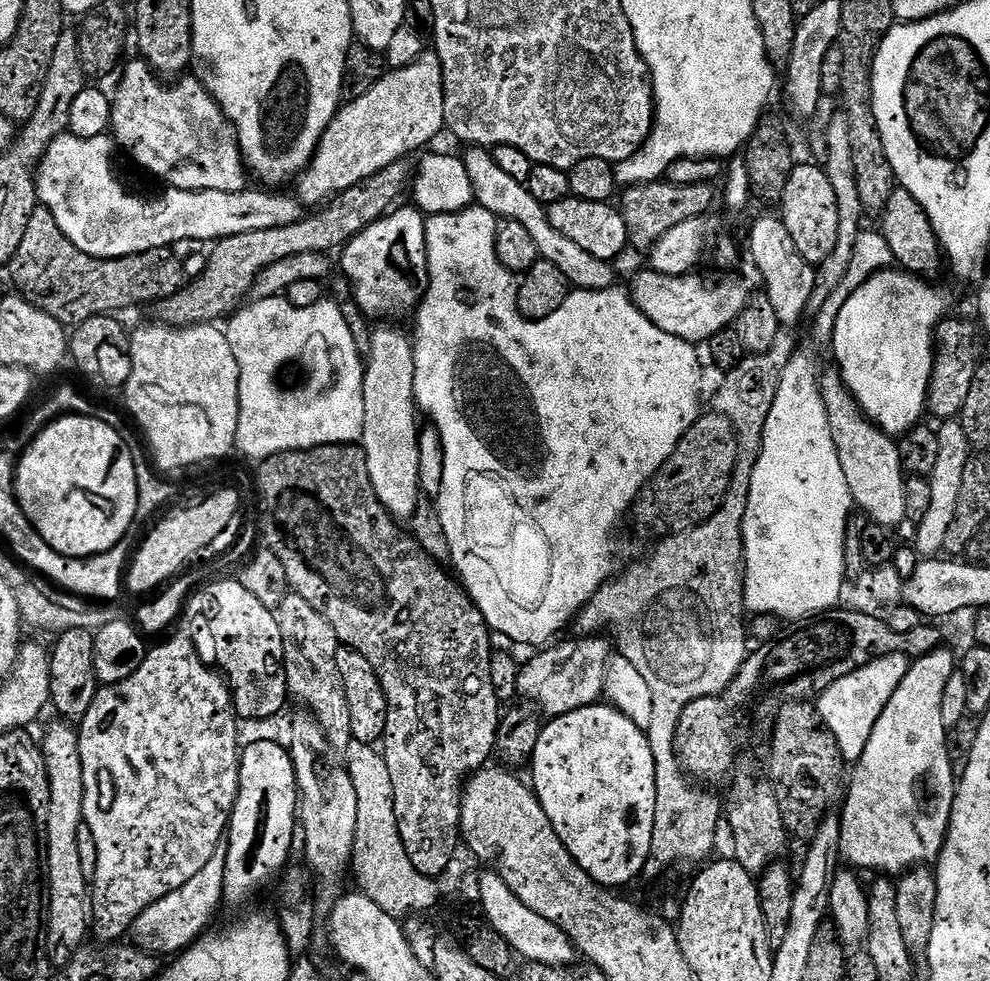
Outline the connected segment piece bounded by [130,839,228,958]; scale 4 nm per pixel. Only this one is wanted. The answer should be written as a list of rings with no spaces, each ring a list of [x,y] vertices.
[[[227,839],[220,840],[218,850],[214,850],[214,858],[210,858],[210,862],[206,862],[206,866],[202,866],[202,870],[198,870],[198,874],[190,878],[190,882],[186,882],[186,886],[166,894],[166,898],[151,904],[132,923],[130,936],[131,939],[136,939],[133,940],[135,947],[144,952],[151,952],[160,958],[165,958],[164,956],[172,958],[205,935],[207,928],[204,927],[211,922],[216,907],[224,900],[227,853]]]

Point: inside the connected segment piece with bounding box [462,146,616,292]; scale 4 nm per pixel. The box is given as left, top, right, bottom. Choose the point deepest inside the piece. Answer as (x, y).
(492, 189)

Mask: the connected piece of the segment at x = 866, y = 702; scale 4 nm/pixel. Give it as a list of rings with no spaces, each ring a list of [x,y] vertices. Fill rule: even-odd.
[[[901,653],[883,656],[854,670],[854,674],[846,674],[846,678],[838,678],[838,682],[818,698],[819,714],[830,734],[834,734],[845,765],[855,765],[862,758],[862,750],[866,750],[866,742],[870,742],[870,734],[874,734],[874,722],[882,718],[882,710],[886,710],[886,703],[905,678],[910,664],[909,657]]]

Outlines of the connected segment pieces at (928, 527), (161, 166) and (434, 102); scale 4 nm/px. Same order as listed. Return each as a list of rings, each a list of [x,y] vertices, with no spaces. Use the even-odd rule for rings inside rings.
[[[959,419],[943,421],[935,431],[938,438],[938,462],[935,463],[932,474],[928,476],[930,506],[926,518],[922,518],[915,525],[914,547],[924,558],[936,558],[944,552],[946,534],[950,530],[950,522],[954,522],[954,513],[958,511],[958,498],[962,495],[962,474],[966,474],[966,462],[974,452]]]
[[[143,58],[129,59],[123,65],[124,77],[116,88],[116,96],[111,97],[111,135],[145,168],[160,180],[165,180],[168,188],[187,192],[202,190],[222,190],[223,192],[243,192],[250,184],[250,173],[240,152],[236,137],[236,127],[226,118],[218,102],[208,93],[204,83],[195,75],[185,74],[175,82],[165,82],[152,71]]]
[[[426,50],[417,60],[410,62],[410,66],[402,66],[401,68],[385,71],[384,76],[378,83],[376,83],[376,85],[374,85],[374,87],[366,94],[362,94],[362,98],[347,101],[347,103],[341,107],[340,111],[336,113],[335,118],[330,122],[330,126],[325,130],[320,139],[320,144],[316,147],[316,152],[312,155],[312,160],[308,163],[308,167],[300,173],[298,179],[295,181],[294,189],[296,188],[297,192],[295,192],[295,195],[298,197],[299,202],[305,206],[311,206],[311,204],[316,204],[312,206],[323,205],[325,202],[331,200],[332,197],[338,196],[346,190],[350,190],[350,186],[358,186],[358,182],[362,182],[366,178],[378,174],[386,166],[390,166],[394,162],[411,157],[411,152],[417,151],[416,153],[419,153],[421,150],[424,150],[419,150],[419,148],[426,147],[439,132],[443,133],[444,131],[444,79],[442,78],[442,62],[436,57],[435,51]]]

